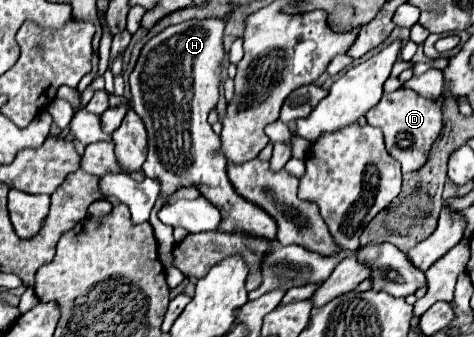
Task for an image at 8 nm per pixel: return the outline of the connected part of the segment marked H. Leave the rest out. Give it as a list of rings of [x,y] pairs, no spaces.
[[[219,18],[189,20],[183,24],[165,28],[161,34],[157,34],[143,46],[137,66],[131,72],[131,80],[129,80],[133,110],[141,116],[149,134],[149,154],[141,170],[147,178],[153,178],[159,182],[161,192],[157,200],[167,200],[181,188],[197,188],[203,198],[207,198],[211,204],[215,204],[221,210],[223,222],[219,226],[219,232],[227,232],[227,234],[243,232],[249,236],[273,240],[275,222],[261,208],[255,208],[251,202],[243,200],[231,188],[231,182],[227,180],[227,172],[225,172],[227,158],[221,154],[221,138],[211,130],[207,122],[211,108],[215,108],[219,100],[219,84],[221,84],[219,72],[221,72],[221,62],[225,60],[223,40],[221,40],[223,28],[225,28],[225,22]]]

